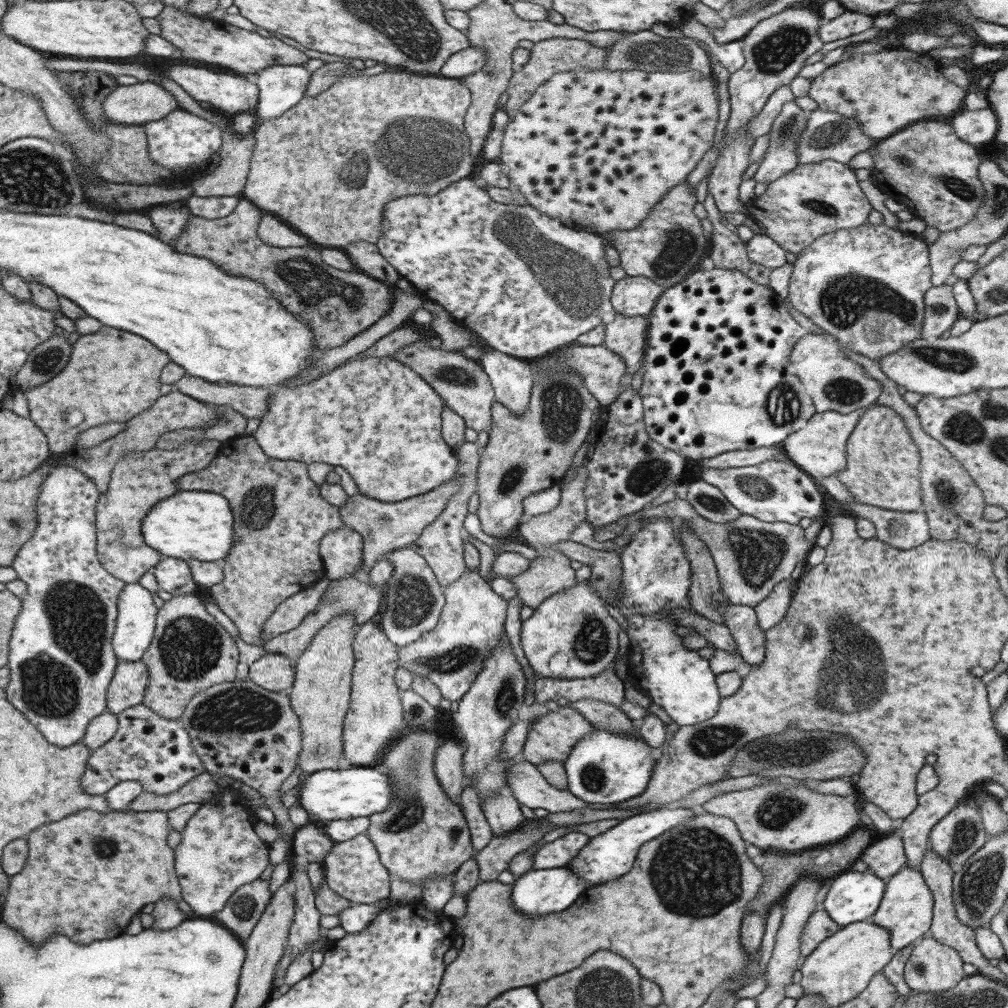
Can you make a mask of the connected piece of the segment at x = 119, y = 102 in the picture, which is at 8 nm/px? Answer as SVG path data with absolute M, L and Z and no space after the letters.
M154 86L114 88L101 105L104 117L121 125L139 125L159 120L179 108L173 95Z

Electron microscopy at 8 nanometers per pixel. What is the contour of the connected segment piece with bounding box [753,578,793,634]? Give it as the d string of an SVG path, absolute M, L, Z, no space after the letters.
M790 578L776 582L771 592L753 608L762 633L776 625L787 612L792 595Z

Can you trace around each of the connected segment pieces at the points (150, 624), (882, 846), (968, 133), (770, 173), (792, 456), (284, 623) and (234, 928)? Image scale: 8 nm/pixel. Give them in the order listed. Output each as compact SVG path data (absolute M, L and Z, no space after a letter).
M124 583L116 600L116 621L111 637L113 652L118 662L140 660L153 638L157 611L149 590L138 583Z
M899 832L885 835L880 840L869 843L859 858L867 864L867 870L887 880L906 864Z
M988 106L979 110L960 109L951 118L950 125L961 140L976 147L978 144L994 140L998 122Z
M793 100L781 107L767 134L770 139L766 153L751 176L755 182L767 185L797 166L796 140L805 130L808 116L809 112L799 109Z
M861 409L848 413L831 410L820 413L814 412L811 418L807 419L804 427L787 436L787 439L783 440L779 447L791 463L795 464L818 484L819 479L837 476L839 472L843 472L843 468L847 464L847 461L845 461L845 444L862 413Z
M323 576L280 602L262 624L262 634L258 638L262 638L266 643L270 638L294 629L305 615L311 613L317 606L321 593L329 581Z
M258 878L243 884L231 894L213 919L235 938L241 941L247 939L270 899L268 886L268 880Z

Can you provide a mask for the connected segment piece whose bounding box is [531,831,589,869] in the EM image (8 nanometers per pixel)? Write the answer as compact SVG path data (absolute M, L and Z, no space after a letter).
M572 831L553 842L545 842L534 853L532 869L563 867L577 855L589 837L581 832Z

